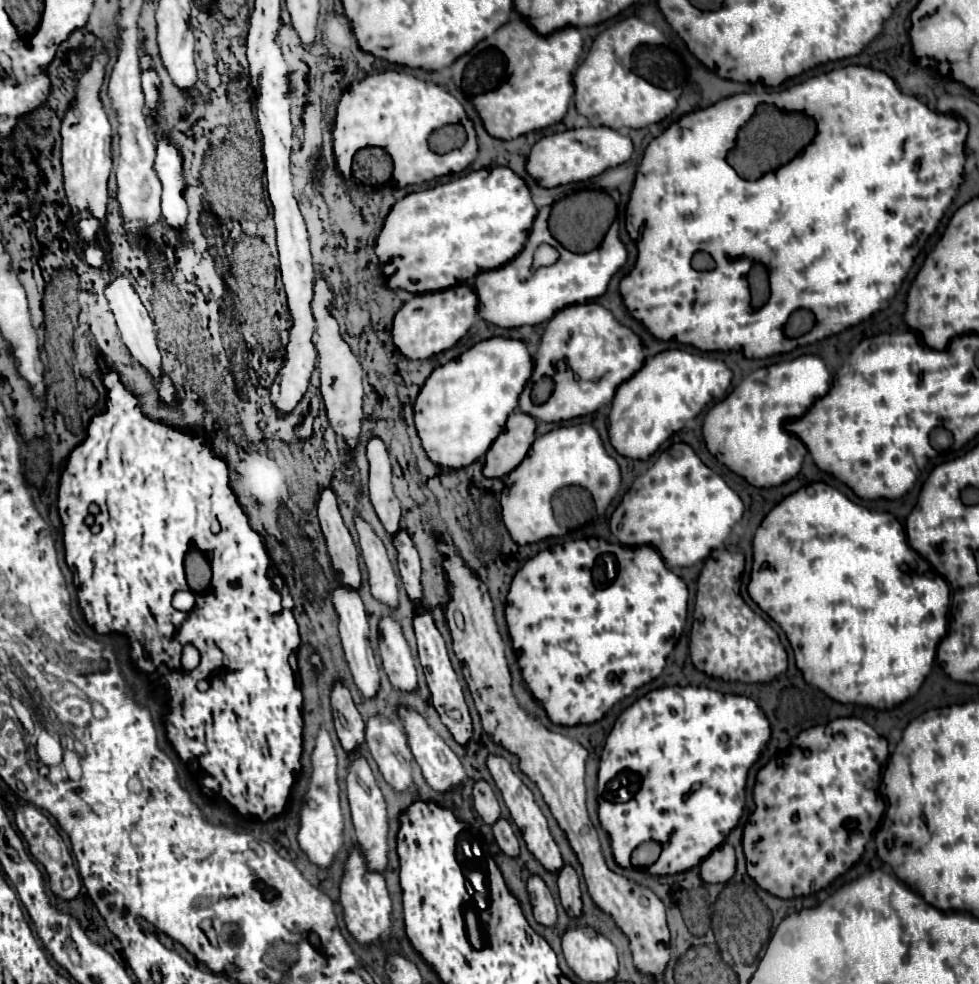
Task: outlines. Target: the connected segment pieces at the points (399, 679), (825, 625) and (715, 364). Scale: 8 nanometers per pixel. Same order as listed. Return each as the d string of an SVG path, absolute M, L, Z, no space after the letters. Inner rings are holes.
M385 615L379 621L379 653L385 663L385 673L391 685L399 691L417 689L417 671L405 641L401 623L393 615Z
M811 483L807 487L801 487L797 493L783 499L779 505L775 505L769 515L759 525L755 537L753 537L753 549L755 549L755 561L753 561L753 573L749 583L749 595L751 599L773 619L781 625L785 631L793 653L797 667L801 669L807 683L819 687L823 693L827 693L831 699L839 703L853 703L853 705L865 705L875 709L889 709L893 705L899 705L901 701L909 699L919 691L925 677L929 675L935 651L939 641L947 633L947 609L949 609L949 585L941 575L935 575L931 571L931 565L909 547L905 529L891 513L877 513L869 511L867 507L861 507L847 499L837 489L829 487L827 483Z
M683 349L657 353L617 389L609 413L611 445L621 455L631 459L651 457L661 443L683 429L691 417L699 415L703 405L711 399L723 397L731 385L731 379L731 369L719 359L693 355Z

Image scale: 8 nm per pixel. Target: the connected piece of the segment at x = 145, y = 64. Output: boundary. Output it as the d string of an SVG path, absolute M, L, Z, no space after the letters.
M141 57L141 67L143 67L143 93L145 93L145 103L147 103L147 107L149 107L149 111L151 111L151 117L155 117L157 119L157 113L155 113L155 109L157 109L157 87L159 87L159 77L157 77L157 73L151 69L151 61L149 61L149 57Z

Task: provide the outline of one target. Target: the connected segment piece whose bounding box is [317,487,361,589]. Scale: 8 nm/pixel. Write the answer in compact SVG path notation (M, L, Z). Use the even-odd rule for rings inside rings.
M325 487L319 493L317 517L319 517L321 529L327 539L331 567L335 569L335 573L347 587L357 589L361 585L361 573L359 573L359 565L357 565L359 553L355 549L355 543L353 543L347 527L343 525L337 495L331 487Z

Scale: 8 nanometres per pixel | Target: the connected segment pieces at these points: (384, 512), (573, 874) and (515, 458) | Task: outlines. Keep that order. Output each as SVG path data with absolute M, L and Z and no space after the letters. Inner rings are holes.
M371 437L367 443L367 461L369 461L369 493L371 503L383 521L385 529L393 535L401 527L401 509L393 493L391 483L391 461L385 443L379 437Z
M563 865L559 869L559 895L561 895L561 905L565 907L569 917L579 917L581 915L581 891L579 891L579 877L577 871L571 865Z
M515 411L509 415L503 433L493 441L485 457L485 477L503 477L513 471L535 441L535 419Z

